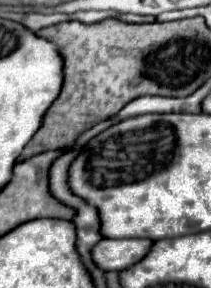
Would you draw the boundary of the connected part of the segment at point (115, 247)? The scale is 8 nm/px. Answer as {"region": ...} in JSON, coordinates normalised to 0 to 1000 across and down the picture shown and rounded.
{"region":[[[483,830],[445,858],[445,906],[502,941],[588,941],[673,906],[720,851],[720,830]]]}

